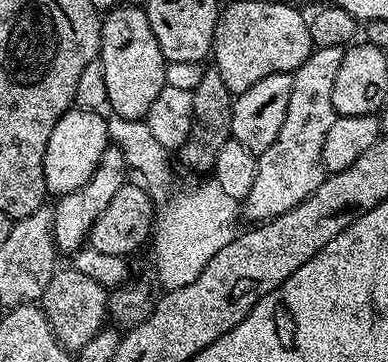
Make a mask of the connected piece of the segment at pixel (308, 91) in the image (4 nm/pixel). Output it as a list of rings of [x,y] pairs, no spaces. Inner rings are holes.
[[[316,48],[307,56],[307,60],[303,60],[300,68],[293,71],[291,101],[287,104],[287,116],[283,120],[283,128],[279,128],[279,136],[275,144],[271,144],[271,148],[257,155],[255,184],[251,184],[251,192],[247,192],[243,202],[243,210],[244,213],[245,210],[249,213],[250,223],[260,224],[295,208],[295,204],[307,200],[307,196],[311,196],[311,192],[315,192],[327,177],[325,165],[321,163],[323,140],[327,140],[327,131],[339,116],[331,104],[331,88],[335,88],[335,75],[339,73],[339,64],[344,55],[345,50],[342,48]]]

